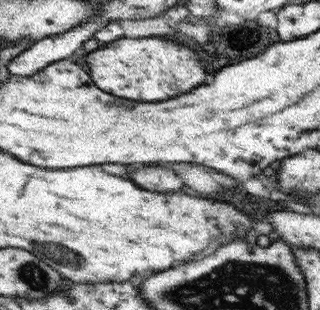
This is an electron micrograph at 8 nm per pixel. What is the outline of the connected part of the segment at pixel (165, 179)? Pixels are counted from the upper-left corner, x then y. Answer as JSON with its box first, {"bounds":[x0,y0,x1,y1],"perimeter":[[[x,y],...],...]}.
{"bounds":[130,168,184,192],"perimeter":[[[136,168],[130,174],[130,180],[142,184],[142,188],[150,188],[152,192],[180,192],[184,188],[184,182],[172,170],[166,168]]]}

